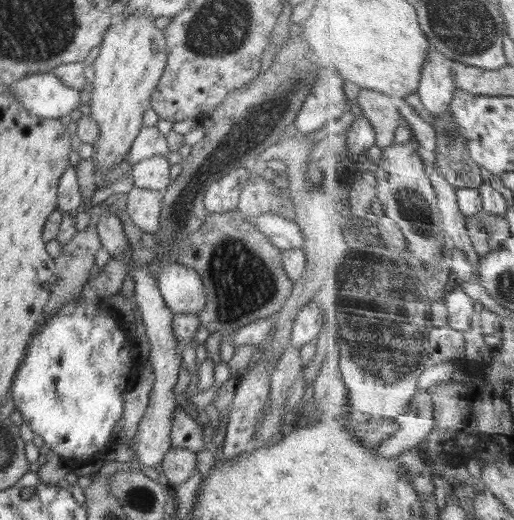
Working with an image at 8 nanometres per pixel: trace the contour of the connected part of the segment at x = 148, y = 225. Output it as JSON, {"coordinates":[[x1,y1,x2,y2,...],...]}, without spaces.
{"coordinates":[[134,187,127,197,127,214,133,224,141,230,154,234,159,230,159,216,161,214,161,202,165,191,146,190]]}

